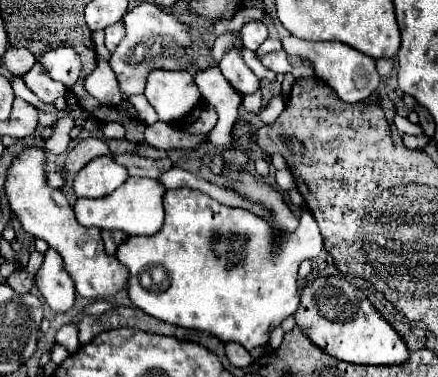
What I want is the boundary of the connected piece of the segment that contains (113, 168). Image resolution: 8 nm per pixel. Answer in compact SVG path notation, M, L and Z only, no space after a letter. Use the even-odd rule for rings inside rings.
M99 156L79 170L73 180L73 192L77 198L103 198L117 190L127 176L127 168L117 164L111 156Z

